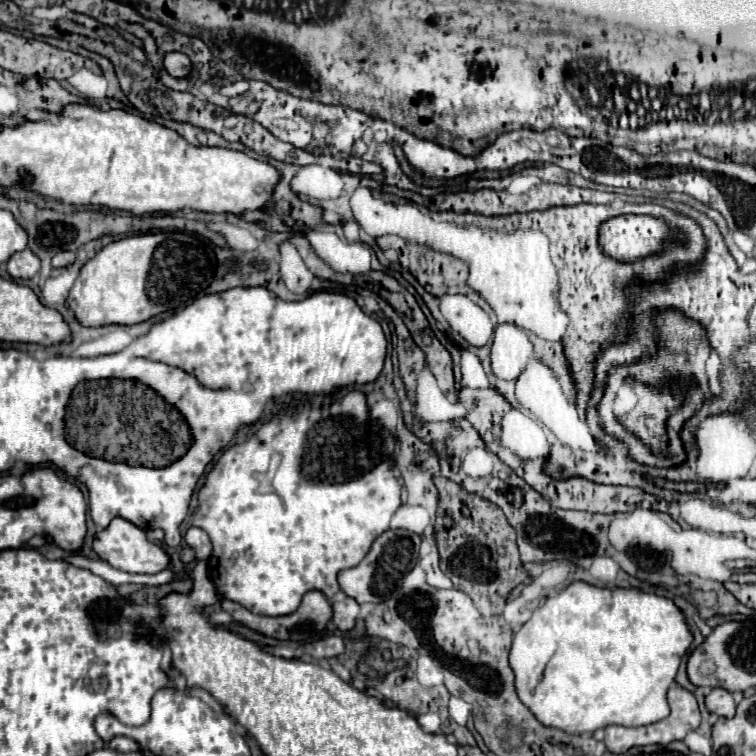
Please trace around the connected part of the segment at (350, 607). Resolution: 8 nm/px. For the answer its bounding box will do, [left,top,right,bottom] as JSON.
[334,598,360,630]

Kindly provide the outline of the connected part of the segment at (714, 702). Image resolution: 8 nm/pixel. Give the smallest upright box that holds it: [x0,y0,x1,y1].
[706,688,736,718]

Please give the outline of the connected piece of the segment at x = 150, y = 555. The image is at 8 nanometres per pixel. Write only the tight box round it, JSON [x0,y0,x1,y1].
[94,518,170,574]

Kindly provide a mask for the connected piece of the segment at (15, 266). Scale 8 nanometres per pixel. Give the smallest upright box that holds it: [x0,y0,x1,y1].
[8,250,40,278]

